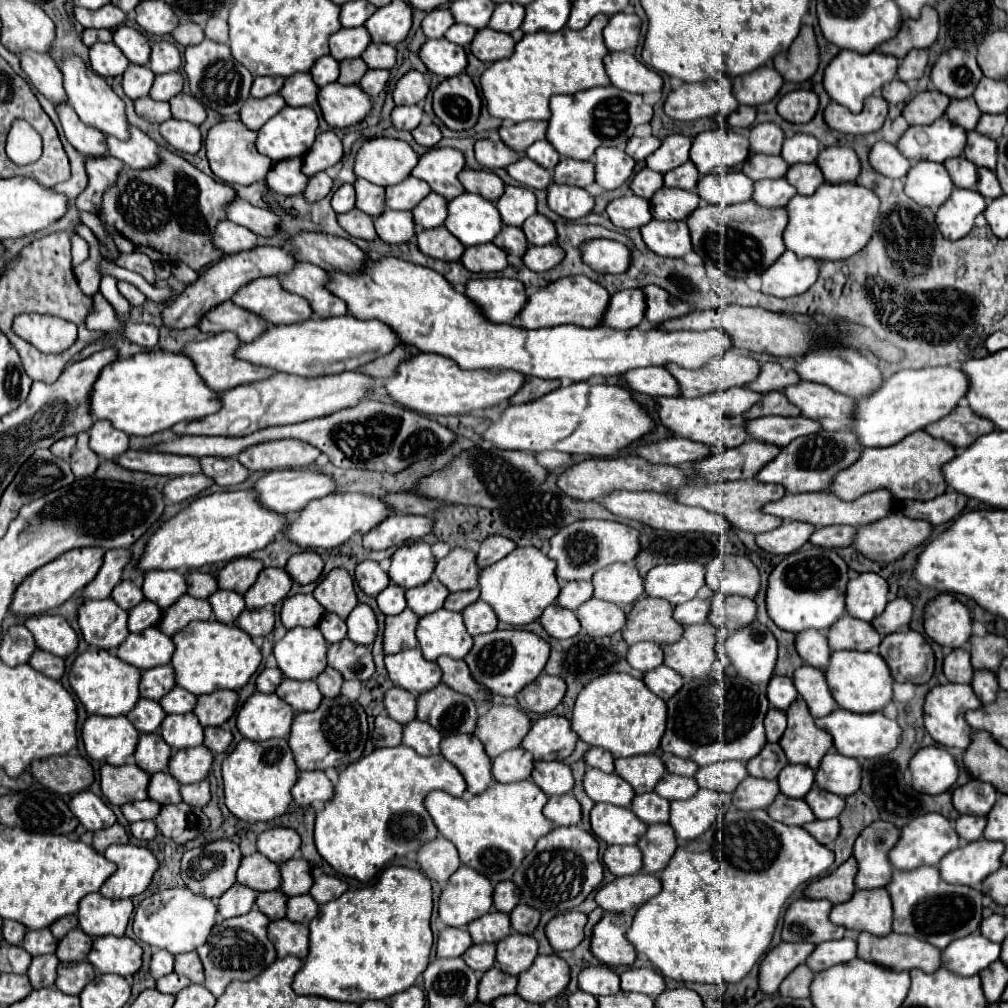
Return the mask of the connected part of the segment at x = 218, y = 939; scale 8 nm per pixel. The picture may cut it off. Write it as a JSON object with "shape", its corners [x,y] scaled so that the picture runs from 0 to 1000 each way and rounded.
{"shape":[[[248,902],[244,908],[222,912],[210,920],[204,936],[196,939],[194,945],[198,947],[198,953],[202,957],[202,979],[210,983],[212,989],[218,989],[228,973],[252,971],[254,967],[258,967],[258,963],[262,963],[262,959],[274,953],[274,941],[264,928],[266,916],[268,912],[262,906],[258,906],[256,902]]]}

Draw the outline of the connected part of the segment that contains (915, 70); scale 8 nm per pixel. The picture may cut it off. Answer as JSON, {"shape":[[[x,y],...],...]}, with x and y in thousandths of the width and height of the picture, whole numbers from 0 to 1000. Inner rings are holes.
{"shape":[[[905,49],[891,66],[891,78],[895,80],[905,80],[905,78],[913,78],[917,68],[921,64],[921,51],[917,49]]]}

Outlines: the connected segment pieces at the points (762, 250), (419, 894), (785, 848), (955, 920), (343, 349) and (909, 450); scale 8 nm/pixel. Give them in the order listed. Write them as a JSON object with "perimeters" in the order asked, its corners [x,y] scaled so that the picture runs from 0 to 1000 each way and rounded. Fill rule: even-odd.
{"perimeters":[[[[748,199],[722,205],[696,203],[681,221],[688,249],[696,257],[708,259],[726,277],[740,277],[744,271],[758,271],[780,249],[776,239],[776,231],[782,221],[780,207],[758,207]]],[[[387,858],[373,876],[345,882],[339,890],[325,894],[317,900],[317,906],[308,916],[308,945],[300,961],[292,967],[290,981],[296,987],[315,987],[333,993],[359,995],[363,991],[385,991],[391,985],[403,983],[411,977],[413,969],[421,965],[427,953],[429,941],[429,878],[427,872],[415,862]]],[[[724,801],[718,813],[710,814],[690,834],[696,838],[694,844],[687,844],[685,838],[671,842],[665,856],[655,864],[657,884],[633,900],[621,930],[659,969],[706,977],[730,975],[762,941],[774,904],[786,884],[817,868],[827,856],[827,848],[821,840],[810,836],[800,822],[772,816],[758,803],[734,805]]],[[[909,860],[909,864],[887,864],[879,884],[887,898],[887,924],[907,928],[915,934],[937,941],[946,932],[970,926],[974,914],[974,892],[970,882],[940,878],[933,872],[929,860]]],[[[351,313],[327,316],[310,314],[294,322],[268,322],[256,336],[252,336],[250,340],[242,340],[236,346],[236,354],[252,362],[268,364],[290,372],[317,374],[355,366],[371,354],[387,350],[393,342],[395,332],[379,318],[357,318]]],[[[909,428],[895,436],[889,441],[873,443],[873,445],[857,445],[855,453],[841,465],[833,467],[825,479],[825,489],[833,495],[851,495],[857,489],[869,485],[881,485],[889,495],[909,495],[923,497],[938,487],[938,477],[935,471],[935,461],[948,453],[948,445],[942,443],[940,438],[919,432],[917,428]]]]}

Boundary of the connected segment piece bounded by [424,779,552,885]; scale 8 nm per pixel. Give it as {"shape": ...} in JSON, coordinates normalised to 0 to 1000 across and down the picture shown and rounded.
{"shape":[[[520,773],[504,779],[488,777],[480,787],[470,789],[466,795],[448,791],[440,785],[427,785],[421,793],[421,801],[429,809],[435,826],[452,838],[458,858],[468,860],[492,878],[508,872],[508,864],[516,860],[532,834],[548,824],[548,816],[538,809],[542,795],[542,787],[536,785],[528,773]]]}

